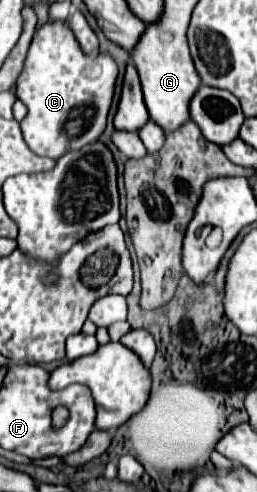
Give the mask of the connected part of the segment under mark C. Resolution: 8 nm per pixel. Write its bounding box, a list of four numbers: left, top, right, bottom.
[16,20,118,160]

